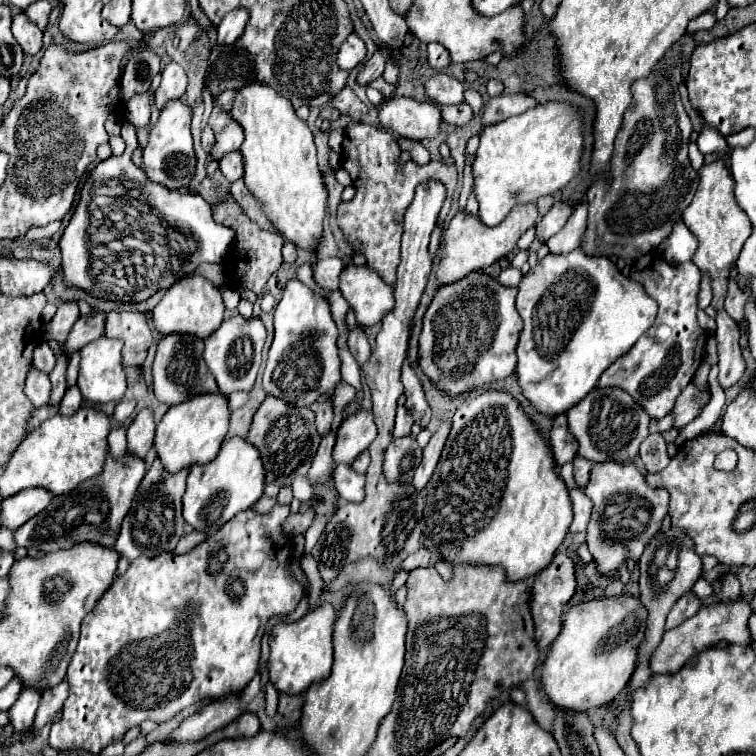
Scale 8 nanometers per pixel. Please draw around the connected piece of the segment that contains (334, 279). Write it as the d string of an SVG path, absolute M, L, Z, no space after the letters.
M322 258L314 266L314 282L328 290L338 290L344 262L340 258Z

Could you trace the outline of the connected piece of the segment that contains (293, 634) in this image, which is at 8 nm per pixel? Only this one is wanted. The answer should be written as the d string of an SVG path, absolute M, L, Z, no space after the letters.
M326 602L320 604L316 610L308 612L302 620L292 624L276 624L270 634L270 682L278 692L286 694L302 694L312 684L324 682L330 676L332 668L332 628L336 622L334 608Z

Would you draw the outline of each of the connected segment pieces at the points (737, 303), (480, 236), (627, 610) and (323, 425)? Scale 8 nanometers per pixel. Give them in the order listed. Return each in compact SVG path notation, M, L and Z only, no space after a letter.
M730 278L730 284L728 284L728 298L726 298L726 302L724 302L724 308L726 308L726 312L730 314L730 318L732 318L734 322L738 322L738 324L744 320L744 306L746 306L746 300L748 300L748 294L742 292L742 290L738 288L738 284Z
M518 206L510 212L510 216L506 216L504 222L500 222L498 226L490 228L486 224L482 224L478 218L466 214L466 212L458 212L448 228L444 230L444 250L442 250L442 260L436 272L436 278L440 284L452 284L460 278L464 278L466 274L474 272L474 270L484 270L490 264L498 262L500 258L504 258L518 242L518 238L530 228L534 226L534 222L538 220L538 212L536 206Z
M616 596L616 598L598 598L584 604L572 606L564 614L562 632L550 646L550 652L544 660L540 690L546 694L548 702L562 710L574 712L592 712L604 704L610 704L628 684L638 658L638 646L644 640L646 632L646 608L634 596Z
M316 402L310 406L312 412L316 414L316 430L320 436L326 436L330 432L332 426L332 418L334 418L334 410L332 410L332 402Z

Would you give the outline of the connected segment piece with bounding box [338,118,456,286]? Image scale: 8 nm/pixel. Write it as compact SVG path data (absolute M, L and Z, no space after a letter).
M350 118L344 132L344 140L342 140L342 168L346 168L352 176L356 196L348 202L342 200L338 204L338 226L342 228L344 240L354 252L362 252L366 258L366 266L374 270L390 286L396 280L396 266L400 260L400 236L402 236L404 210L410 206L418 182L426 178L444 180L448 188L448 198L446 198L446 204L442 206L440 222L444 222L450 210L452 192L456 188L454 164L444 164L436 160L424 166L412 160L408 164L398 164L396 162L400 154L398 140L400 140L398 134L384 132L370 124L356 122Z

